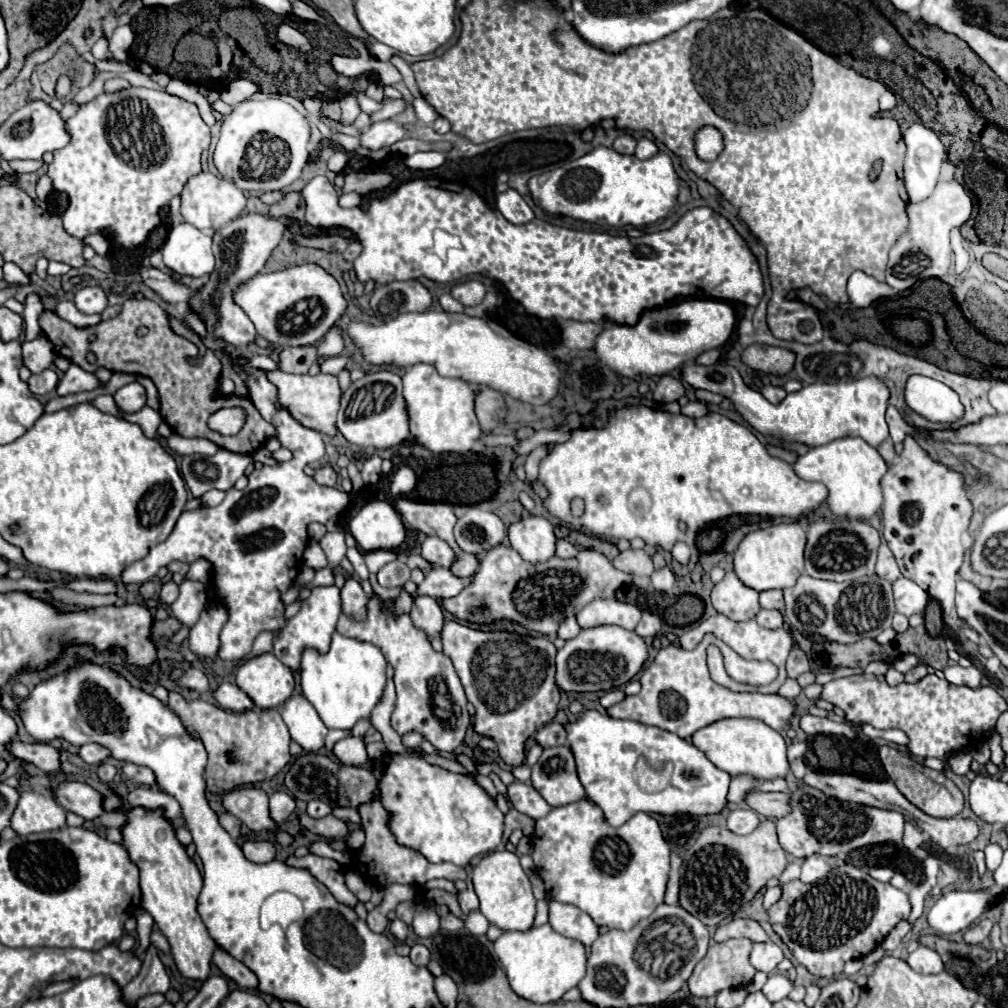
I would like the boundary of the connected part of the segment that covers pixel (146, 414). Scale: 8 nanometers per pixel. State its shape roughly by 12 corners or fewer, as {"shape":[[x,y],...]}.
{"shape":[[150,407],[126,415],[146,437],[156,439],[160,413]]}

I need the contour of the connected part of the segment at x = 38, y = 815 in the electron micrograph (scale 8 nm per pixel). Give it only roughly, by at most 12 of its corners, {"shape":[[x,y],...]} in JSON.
{"shape":[[20,793],[10,821],[18,835],[62,829],[66,811],[50,795]]}

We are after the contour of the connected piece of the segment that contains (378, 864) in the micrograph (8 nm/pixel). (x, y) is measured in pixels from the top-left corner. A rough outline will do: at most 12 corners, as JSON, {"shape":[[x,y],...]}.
{"shape":[[380,801],[360,805],[366,845],[360,873],[374,885],[466,879],[398,845]]}

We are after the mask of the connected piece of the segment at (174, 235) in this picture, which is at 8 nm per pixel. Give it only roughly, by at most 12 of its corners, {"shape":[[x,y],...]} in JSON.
{"shape":[[190,223],[170,229],[164,265],[202,277],[214,269],[212,237]]}

